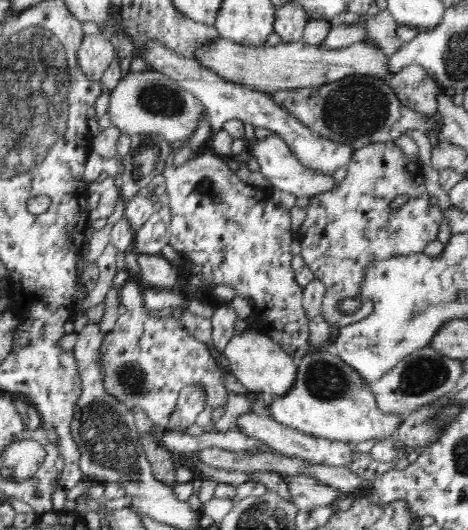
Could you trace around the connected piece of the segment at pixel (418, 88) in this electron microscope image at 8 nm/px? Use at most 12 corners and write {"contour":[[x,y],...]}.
{"contour":[[420,65],[386,83],[423,118],[438,112],[441,88]]}

